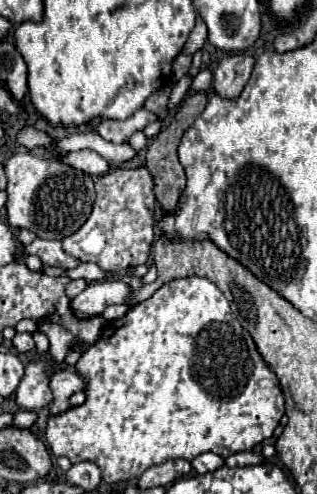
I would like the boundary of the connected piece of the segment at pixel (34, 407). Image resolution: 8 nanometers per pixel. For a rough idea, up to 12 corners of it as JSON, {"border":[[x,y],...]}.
{"border":[[51,361],[25,365],[17,405],[39,411],[53,401]]}

